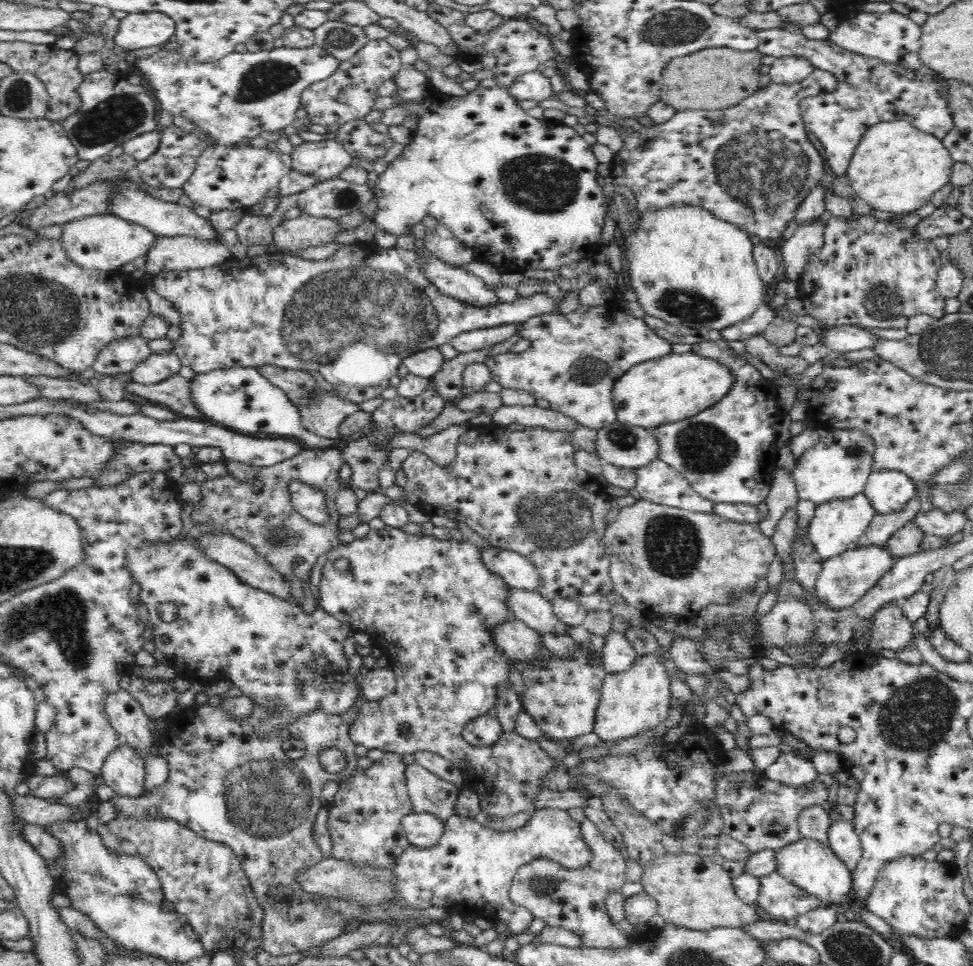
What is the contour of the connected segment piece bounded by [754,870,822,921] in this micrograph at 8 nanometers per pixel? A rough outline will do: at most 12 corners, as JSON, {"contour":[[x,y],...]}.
{"contour":[[778,870],[758,876],[754,904],[776,921],[822,906]]}

